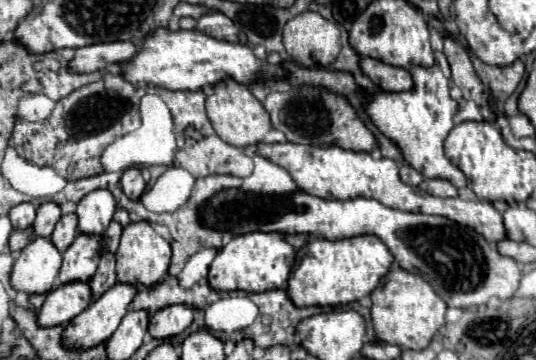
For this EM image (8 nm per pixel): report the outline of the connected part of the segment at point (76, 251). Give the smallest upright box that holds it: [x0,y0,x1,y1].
[60,235,102,283]

